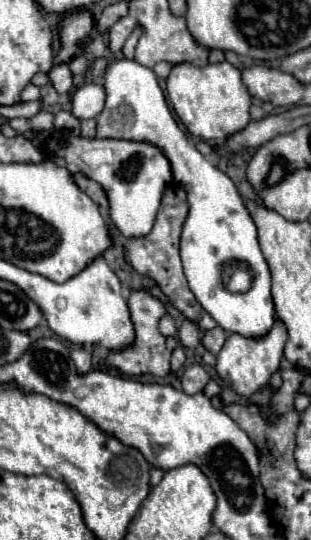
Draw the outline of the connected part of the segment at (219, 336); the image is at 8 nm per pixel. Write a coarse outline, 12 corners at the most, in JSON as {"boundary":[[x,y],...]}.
{"boundary":[[222,327],[204,333],[202,345],[218,355],[228,333]]}

